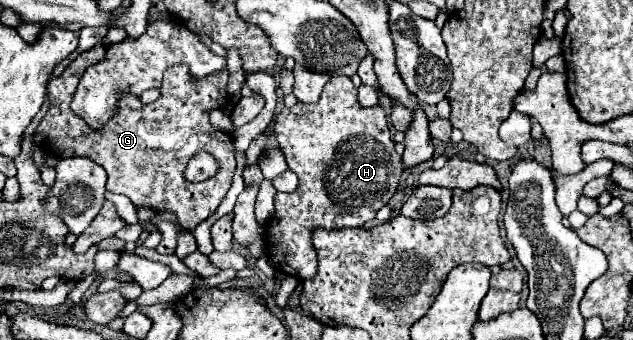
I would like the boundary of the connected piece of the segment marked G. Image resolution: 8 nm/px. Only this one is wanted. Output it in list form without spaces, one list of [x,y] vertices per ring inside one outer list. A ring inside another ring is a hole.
[[[102,44],[78,56],[58,78],[48,84],[50,108],[36,130],[36,146],[58,158],[84,156],[100,164],[108,172],[106,188],[116,194],[128,196],[136,206],[166,210],[176,214],[180,226],[194,230],[200,222],[208,220],[220,202],[224,200],[232,174],[236,170],[234,160],[234,140],[226,132],[216,130],[210,124],[210,112],[220,110],[230,102],[226,84],[228,70],[214,72],[202,80],[194,80],[186,64],[170,66],[164,72],[162,96],[152,104],[142,104],[136,96],[122,96],[118,102],[116,116],[100,130],[94,132],[76,116],[70,108],[70,100],[76,92],[80,76],[90,64],[104,58],[106,48]],[[198,152],[208,152],[218,162],[218,172],[203,182],[184,180],[184,170],[188,160]]]

